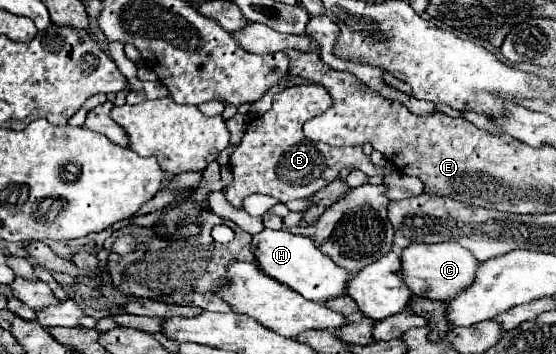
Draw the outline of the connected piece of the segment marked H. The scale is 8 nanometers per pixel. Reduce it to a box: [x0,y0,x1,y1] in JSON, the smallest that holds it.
[252,230,352,302]

